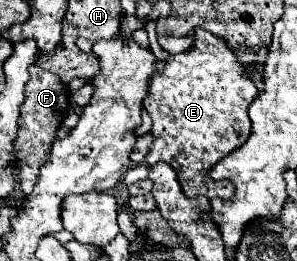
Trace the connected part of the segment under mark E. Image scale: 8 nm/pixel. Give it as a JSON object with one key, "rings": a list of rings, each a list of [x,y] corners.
{"rings":[[[202,28],[194,30],[194,44],[190,50],[170,56],[166,60],[166,68],[160,76],[156,76],[150,84],[150,94],[144,98],[144,108],[152,116],[152,134],[154,144],[146,156],[148,164],[156,164],[158,160],[168,162],[176,174],[178,182],[188,198],[204,194],[206,198],[222,198],[228,200],[234,194],[234,184],[230,180],[212,180],[210,170],[212,166],[222,160],[226,154],[242,146],[250,134],[250,118],[248,106],[258,96],[256,84],[248,78],[248,72],[236,60],[236,54],[226,46],[226,42]]]}

